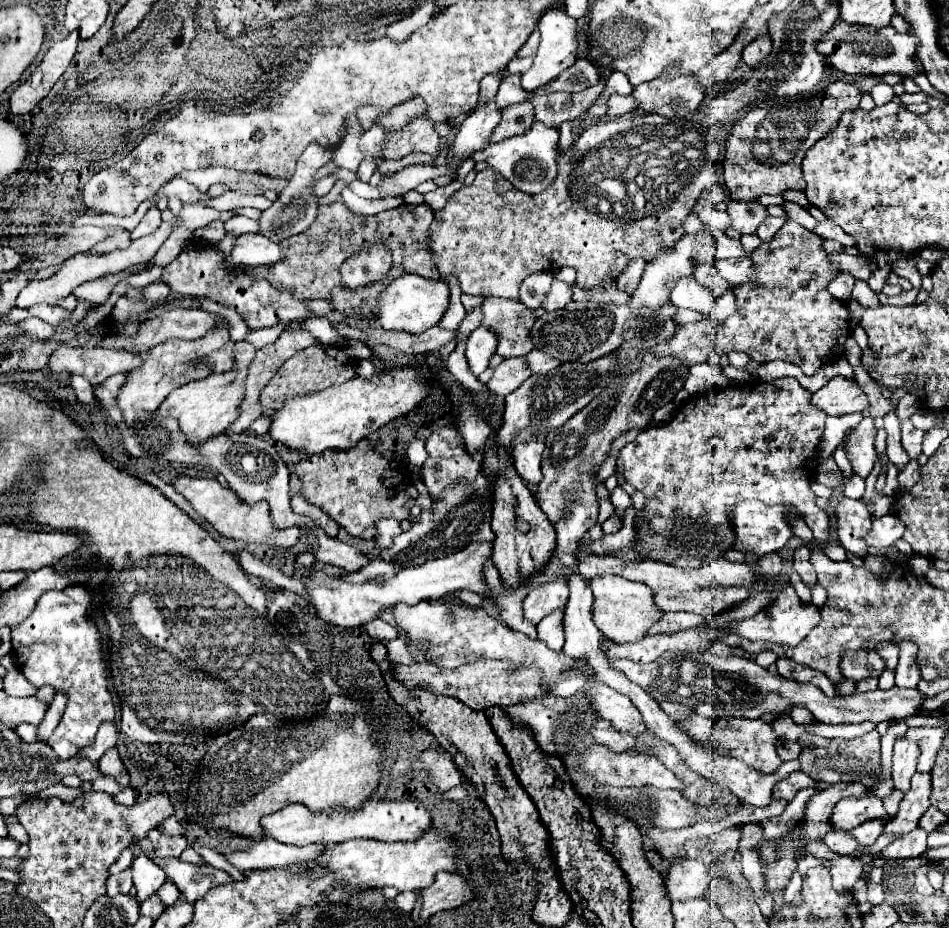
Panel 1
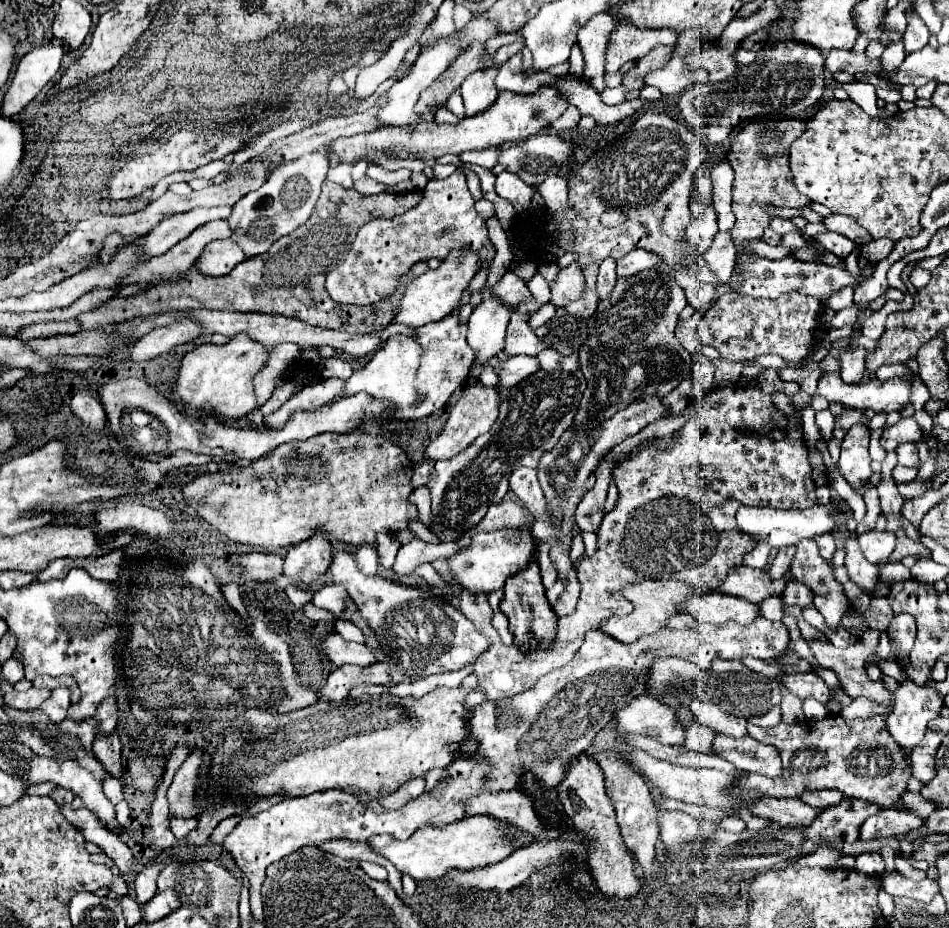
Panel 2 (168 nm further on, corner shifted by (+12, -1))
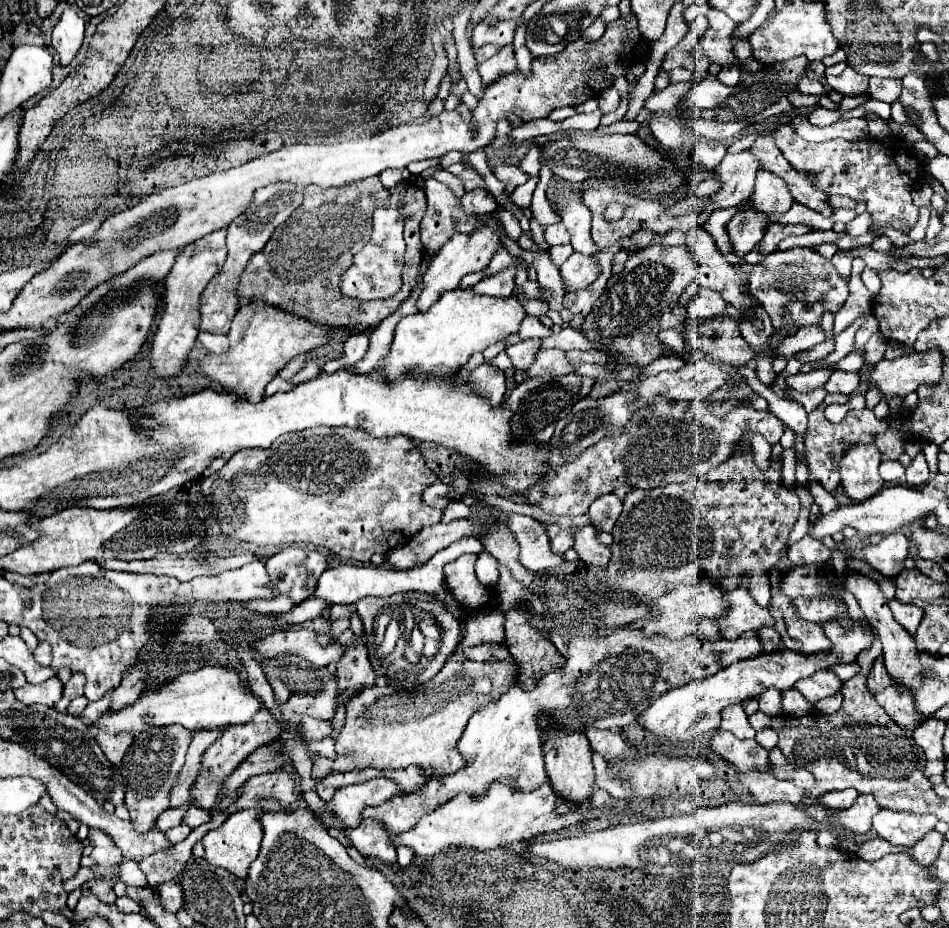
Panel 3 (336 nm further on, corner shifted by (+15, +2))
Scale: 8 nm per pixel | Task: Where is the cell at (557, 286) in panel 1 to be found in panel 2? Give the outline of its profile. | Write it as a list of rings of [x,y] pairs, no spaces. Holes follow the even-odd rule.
[[[572,263],[570,267],[560,269],[556,279],[550,283],[550,293],[552,293],[550,303],[554,307],[564,307],[568,301],[580,297],[582,289],[584,289],[584,275],[580,273],[580,267]]]

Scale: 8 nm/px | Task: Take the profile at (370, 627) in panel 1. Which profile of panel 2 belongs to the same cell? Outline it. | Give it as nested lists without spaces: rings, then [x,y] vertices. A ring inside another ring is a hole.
[[[336,621],[334,629],[348,641],[358,641],[358,643],[366,643],[366,637],[362,633],[362,629],[358,629],[354,623],[350,621]]]

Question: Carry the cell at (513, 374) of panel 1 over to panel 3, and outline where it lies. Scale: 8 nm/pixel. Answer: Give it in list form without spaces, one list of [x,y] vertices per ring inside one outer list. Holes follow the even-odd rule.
[[[541,350],[535,364],[527,370],[529,376],[565,376],[573,372],[575,366],[567,360],[565,350]]]

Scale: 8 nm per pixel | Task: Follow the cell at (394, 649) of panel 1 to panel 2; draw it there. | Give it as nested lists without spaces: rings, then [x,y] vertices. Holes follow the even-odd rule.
[[[332,633],[330,637],[324,639],[322,643],[328,659],[334,663],[334,665],[374,665],[378,663],[378,657],[376,653],[364,645],[364,643],[352,643],[352,641],[344,641],[338,633]]]

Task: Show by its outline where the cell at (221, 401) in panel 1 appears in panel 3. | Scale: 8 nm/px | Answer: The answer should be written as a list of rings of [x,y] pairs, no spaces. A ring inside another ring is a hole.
[[[259,300],[247,302],[239,308],[231,322],[229,352],[223,356],[209,354],[205,356],[205,360],[201,360],[199,366],[207,378],[219,382],[227,392],[237,392],[239,396],[257,402],[263,398],[265,384],[269,384],[273,376],[285,368],[285,364],[327,344],[331,330],[331,326],[323,326],[307,318],[289,314],[279,306],[269,306],[267,302]]]

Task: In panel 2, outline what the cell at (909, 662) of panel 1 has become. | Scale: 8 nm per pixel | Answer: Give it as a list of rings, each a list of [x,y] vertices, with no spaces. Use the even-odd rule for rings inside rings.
[[[906,613],[894,615],[892,623],[888,627],[888,639],[890,639],[890,647],[892,647],[890,659],[894,659],[898,663],[906,661],[910,651],[912,651],[914,637],[916,637],[914,619],[910,615],[906,615]]]

